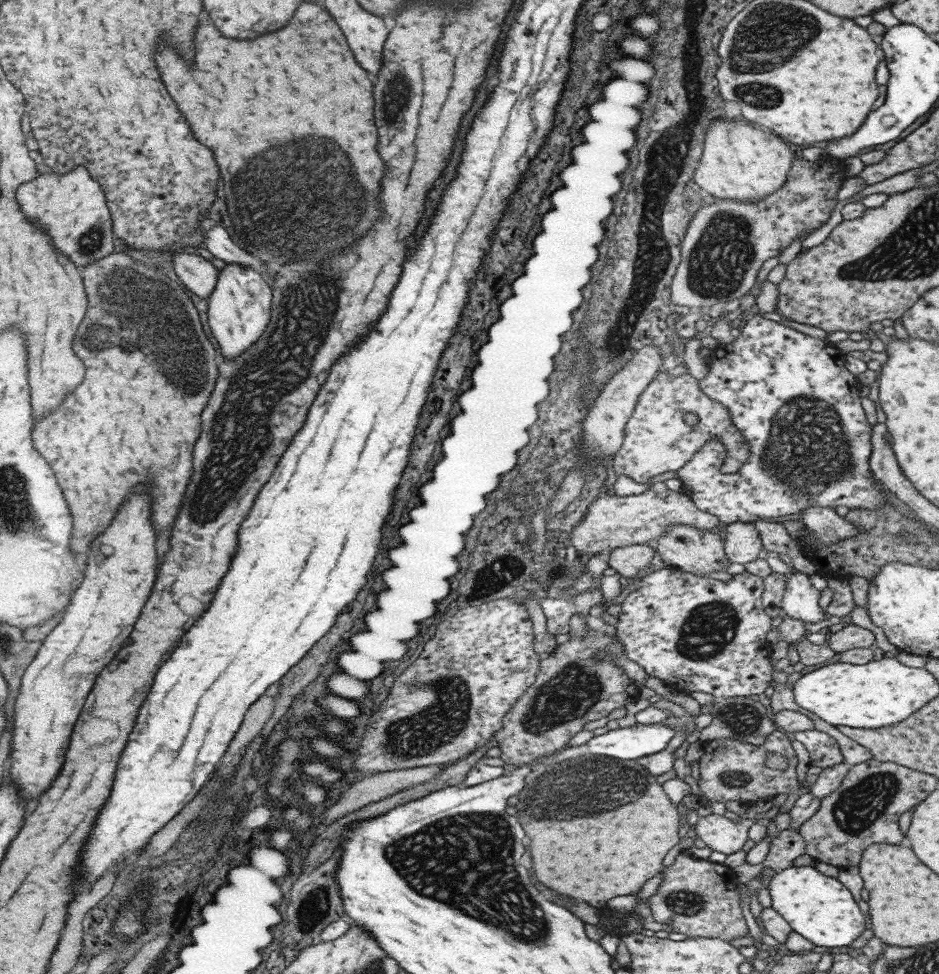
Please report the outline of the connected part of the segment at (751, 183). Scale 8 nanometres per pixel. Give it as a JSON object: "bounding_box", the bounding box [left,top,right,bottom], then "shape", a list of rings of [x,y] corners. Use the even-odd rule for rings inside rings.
{"bounding_box":[693,118,795,201],"shape":[[[715,118],[707,126],[704,134],[703,150],[701,150],[701,158],[697,162],[697,167],[693,171],[693,182],[699,186],[703,194],[709,194],[714,198],[756,201],[777,190],[785,182],[791,161],[795,158],[785,143],[774,133],[759,126],[749,126],[743,120],[720,120]]]}

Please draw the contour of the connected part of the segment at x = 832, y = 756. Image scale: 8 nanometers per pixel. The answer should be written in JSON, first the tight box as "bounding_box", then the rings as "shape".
{"bounding_box":[787,730,842,769],"shape":[[[818,730],[787,733],[791,740],[798,740],[807,750],[809,763],[825,769],[842,762],[842,756],[834,738]]]}

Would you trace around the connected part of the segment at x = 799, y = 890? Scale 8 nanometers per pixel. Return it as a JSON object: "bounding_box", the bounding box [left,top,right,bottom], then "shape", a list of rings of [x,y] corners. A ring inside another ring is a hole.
{"bounding_box":[766,866,865,946],"shape":[[[791,866],[776,871],[766,888],[771,900],[770,907],[785,919],[793,932],[814,946],[847,946],[861,934],[865,926],[863,914],[845,886],[841,886],[836,878],[823,875],[814,866]]]}

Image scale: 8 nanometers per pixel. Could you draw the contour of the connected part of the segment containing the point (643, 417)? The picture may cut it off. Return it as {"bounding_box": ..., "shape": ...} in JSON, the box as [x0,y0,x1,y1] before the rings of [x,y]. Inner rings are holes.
{"bounding_box":[610,374,744,483],"shape":[[[688,374],[665,380],[661,386],[657,376],[638,396],[633,412],[623,429],[622,443],[612,456],[610,464],[614,473],[644,483],[663,472],[675,472],[701,448],[704,442],[715,440],[729,448],[741,448],[744,438],[731,422],[727,409],[718,402],[707,398],[699,389],[698,381]],[[692,412],[697,415],[695,425],[687,425],[683,414]]]}

